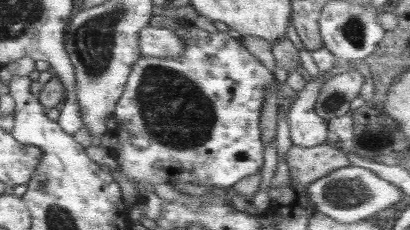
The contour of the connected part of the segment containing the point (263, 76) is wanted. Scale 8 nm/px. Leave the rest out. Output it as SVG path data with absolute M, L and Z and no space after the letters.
M193 23L189 27L173 30L183 41L184 50L179 57L140 56L131 66L125 88L115 104L112 117L116 121L117 154L121 169L111 171L120 185L124 204L132 207L141 201L135 182L149 191L160 183L177 184L178 181L203 185L219 193L230 190L240 179L259 173L264 164L264 143L261 139L260 117L266 100L266 91L276 85L275 77L242 42L227 32L210 33Z

